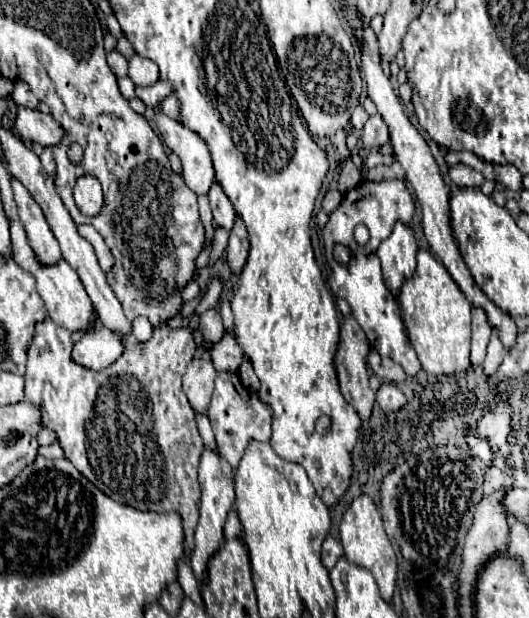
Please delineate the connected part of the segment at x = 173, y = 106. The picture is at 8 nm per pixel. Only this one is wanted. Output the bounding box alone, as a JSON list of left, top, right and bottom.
[157,96,179,118]

